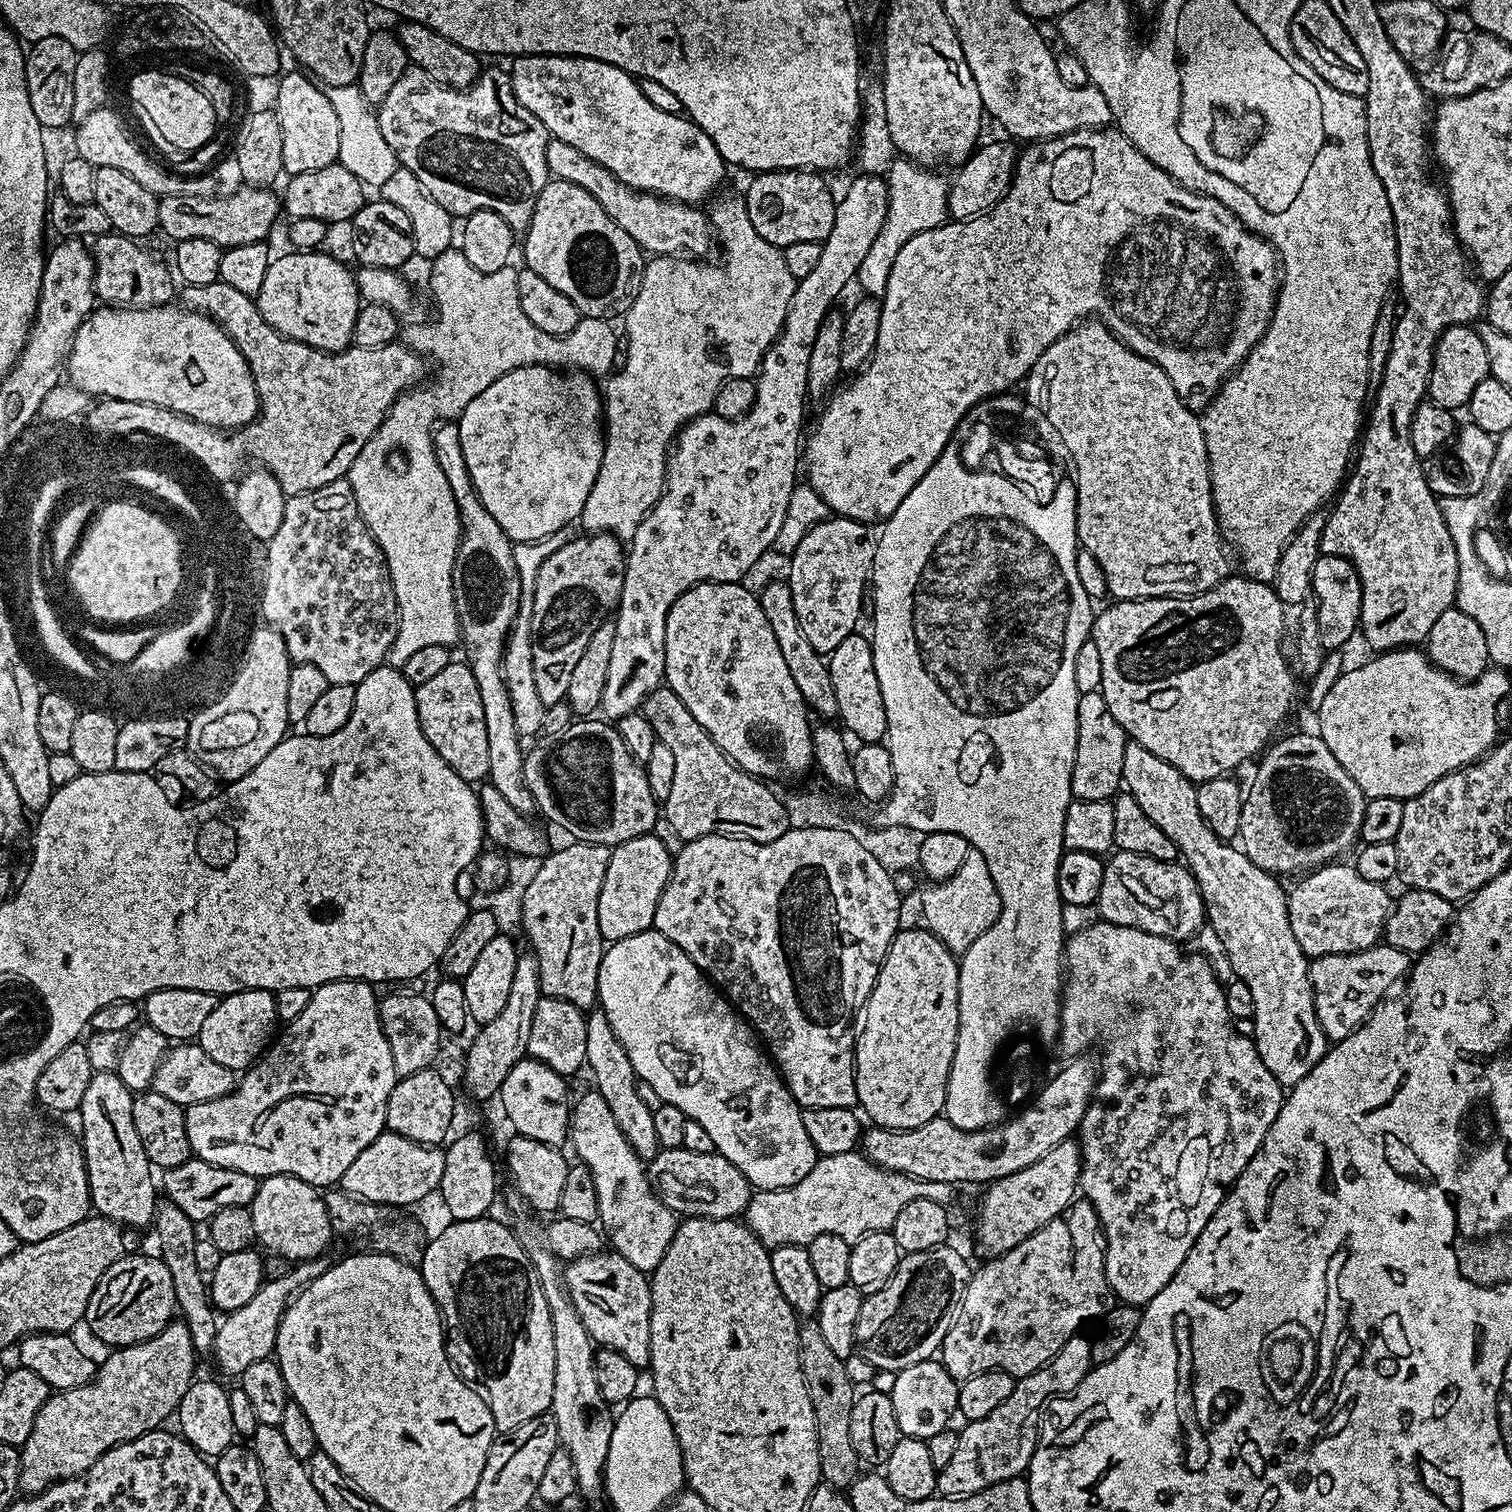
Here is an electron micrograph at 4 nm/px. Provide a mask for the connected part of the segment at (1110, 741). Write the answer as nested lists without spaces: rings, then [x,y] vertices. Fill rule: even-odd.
[[[1081,692],[1078,702],[1078,750],[1074,754],[1072,794],[1078,800],[1112,800],[1121,791],[1124,775],[1122,757],[1128,736],[1118,726],[1101,692]]]

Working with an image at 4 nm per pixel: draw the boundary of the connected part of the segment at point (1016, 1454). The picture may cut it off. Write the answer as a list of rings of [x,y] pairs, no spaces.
[[[1077,1334],[1066,1342],[1049,1364],[1033,1374],[1019,1377],[1010,1398],[985,1418],[965,1423],[963,1430],[957,1433],[958,1447],[953,1457],[937,1473],[937,1493],[945,1498],[957,1499],[980,1493],[1000,1481],[1021,1477],[1028,1469],[1040,1433],[1048,1422],[1044,1412],[1052,1402],[1070,1398],[1092,1367],[1091,1339]]]

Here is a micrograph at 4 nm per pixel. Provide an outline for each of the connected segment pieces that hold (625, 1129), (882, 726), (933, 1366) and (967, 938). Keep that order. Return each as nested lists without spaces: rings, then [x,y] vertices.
[[[596,1008],[589,1011],[586,1026],[586,1064],[594,1076],[595,1091],[606,1099],[606,1104],[614,1115],[614,1122],[618,1123],[618,1128],[622,1130],[622,1134],[626,1136],[640,1160],[647,1162],[654,1159],[661,1146],[655,1133],[653,1114],[638,1095],[638,1077],[630,1058],[626,1055],[625,1047],[618,1041],[603,1009]]]
[[[860,635],[848,636],[846,642],[840,643],[827,657],[830,682],[834,682],[834,698],[838,698],[836,716],[839,723],[849,733],[852,731],[860,744],[879,744],[888,735],[886,706],[882,702],[882,686],[874,670],[871,639]]]
[[[936,1358],[906,1366],[895,1373],[890,1395],[900,1435],[927,1442],[934,1438],[934,1434],[945,1431],[951,1425],[948,1423],[951,1422],[952,1415],[957,1415],[959,1393],[960,1384]]]
[[[975,850],[966,854],[966,862],[948,880],[932,882],[920,896],[920,912],[924,915],[923,927],[935,934],[953,954],[963,954],[994,922],[1000,913],[1000,895],[990,878],[986,858]]]

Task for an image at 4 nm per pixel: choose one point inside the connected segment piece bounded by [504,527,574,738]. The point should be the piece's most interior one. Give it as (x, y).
(528, 709)

